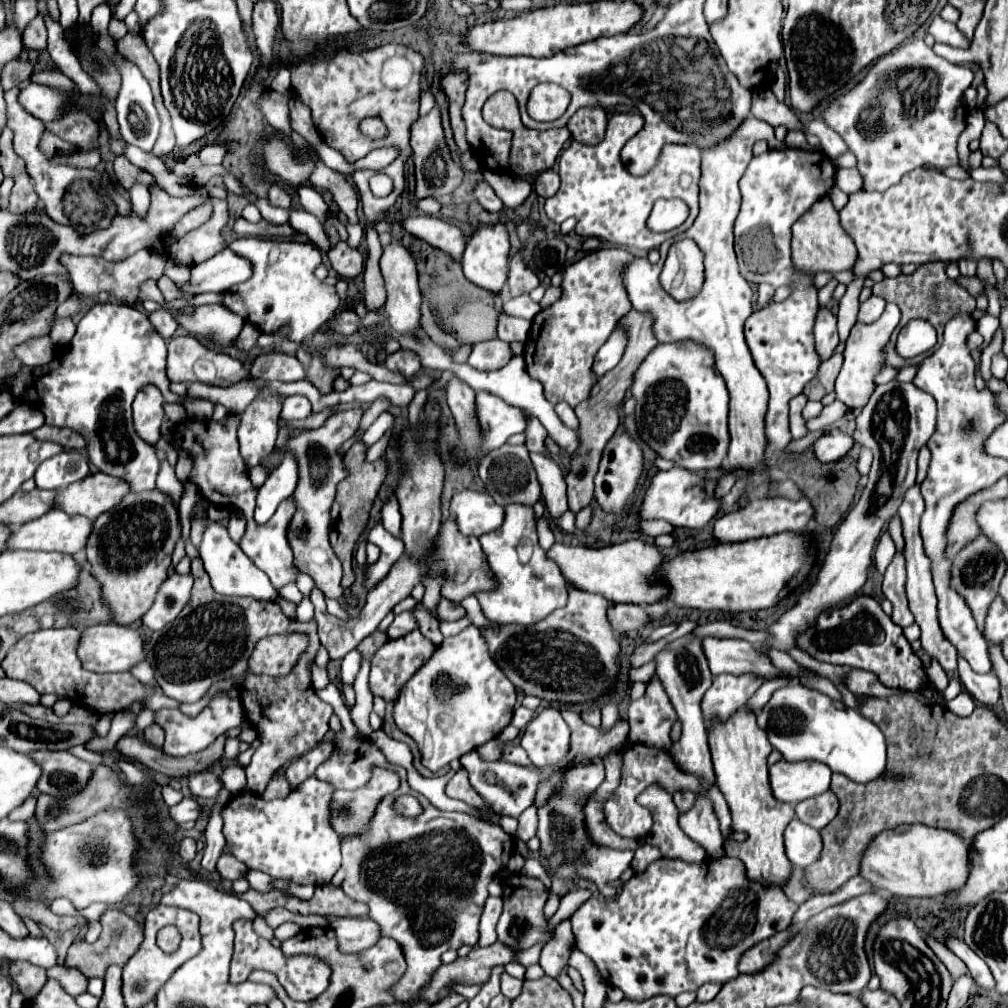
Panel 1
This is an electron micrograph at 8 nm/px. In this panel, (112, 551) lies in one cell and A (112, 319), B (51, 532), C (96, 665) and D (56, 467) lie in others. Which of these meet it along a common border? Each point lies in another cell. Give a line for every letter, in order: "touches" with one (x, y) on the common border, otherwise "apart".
A: touches (143, 490)
B: touches (89, 536)
C: touches (124, 624)
D: apart

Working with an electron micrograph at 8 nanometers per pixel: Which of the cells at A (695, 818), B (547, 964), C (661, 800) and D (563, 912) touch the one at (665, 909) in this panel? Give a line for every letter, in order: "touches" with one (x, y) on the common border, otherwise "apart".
A: touches (716, 859)
B: touches (571, 929)
C: touches (684, 861)
D: touches (579, 906)

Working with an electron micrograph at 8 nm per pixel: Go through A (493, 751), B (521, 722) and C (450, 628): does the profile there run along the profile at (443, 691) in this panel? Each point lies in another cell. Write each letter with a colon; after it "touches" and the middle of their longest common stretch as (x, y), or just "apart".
A: touches (484, 743)
B: touches (512, 715)
C: touches (457, 633)

